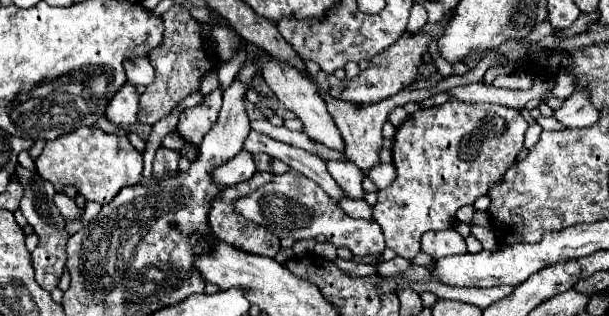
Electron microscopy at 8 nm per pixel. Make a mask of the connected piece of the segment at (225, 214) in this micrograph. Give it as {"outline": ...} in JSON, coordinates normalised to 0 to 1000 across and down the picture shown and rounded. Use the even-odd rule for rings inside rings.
{"outline":[[[420,547],[411,573],[401,573],[401,579],[391,579],[384,592],[374,592],[361,630],[351,630],[348,642],[348,668],[345,668],[345,725],[348,737],[365,756],[365,763],[374,763],[378,775],[397,788],[397,794],[407,794],[407,801],[424,801],[424,807],[437,807],[437,813],[450,813],[456,794],[460,794],[460,763],[453,744],[447,744],[443,731],[437,731],[433,718],[427,712],[417,712],[414,699],[404,699],[401,687],[391,687],[381,661],[381,636],[391,630],[391,623],[401,623],[404,611],[430,592],[437,573],[447,573],[447,547]]]}

